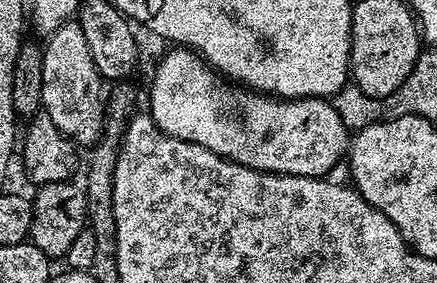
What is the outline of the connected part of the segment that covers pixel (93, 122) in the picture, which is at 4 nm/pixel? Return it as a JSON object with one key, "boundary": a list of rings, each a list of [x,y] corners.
{"boundary":[[[69,22],[47,37],[43,45],[42,62],[42,112],[58,126],[73,145],[95,145],[100,139],[106,119],[106,88],[100,72],[90,58],[90,46],[86,46],[86,34],[82,34],[79,22]]]}

